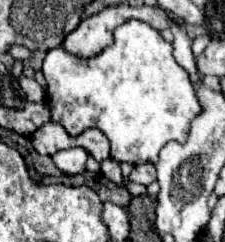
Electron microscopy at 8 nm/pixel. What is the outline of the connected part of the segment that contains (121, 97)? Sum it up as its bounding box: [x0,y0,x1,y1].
[42,20,200,166]

